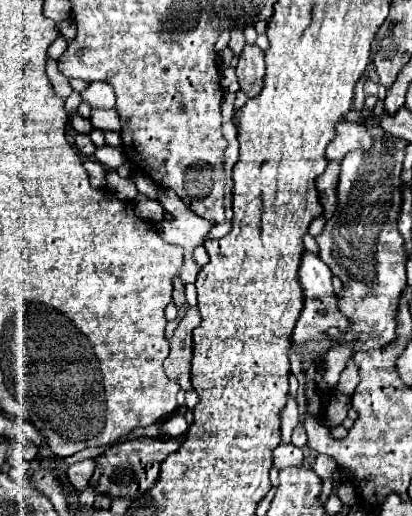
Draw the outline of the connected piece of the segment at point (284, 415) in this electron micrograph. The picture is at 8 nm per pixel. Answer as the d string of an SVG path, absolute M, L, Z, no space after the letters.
M289 394L287 406L281 410L281 438L283 442L291 440L291 432L299 422L299 402Z

